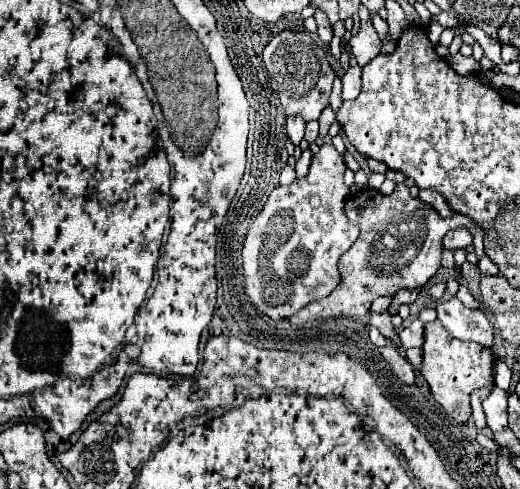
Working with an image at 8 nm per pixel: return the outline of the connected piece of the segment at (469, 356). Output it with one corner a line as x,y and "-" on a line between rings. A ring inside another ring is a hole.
440,321
428,323
424,331
424,347
422,347
423,361
420,373
430,385
430,393
440,403
446,413
458,421
466,423
470,419
470,393
480,387
494,385
494,357
488,347
458,341
448,335
448,331
440,325
-
428,367
428,369
426,369

